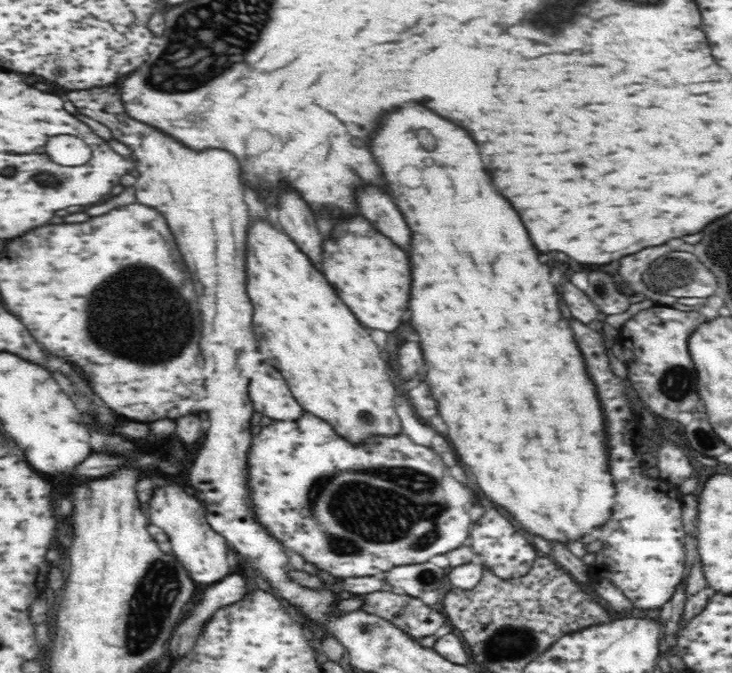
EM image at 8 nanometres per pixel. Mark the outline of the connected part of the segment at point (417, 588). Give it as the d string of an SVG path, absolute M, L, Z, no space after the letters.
M430 561L418 566L398 566L390 574L384 574L384 582L398 594L420 598L426 590L438 590L445 585L446 576L443 568Z

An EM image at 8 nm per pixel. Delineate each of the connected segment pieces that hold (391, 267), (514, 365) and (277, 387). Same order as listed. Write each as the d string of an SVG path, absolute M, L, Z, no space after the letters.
M354 218L348 224L338 224L334 228L336 236L342 236L336 244L326 242L324 244L324 260L322 260L322 272L326 274L328 282L336 288L336 294L344 300L344 304L356 314L356 318L372 330L382 332L394 332L402 326L406 320L406 298L410 298L410 258L404 250L400 250L396 244L392 244L388 238L384 238L380 232L376 234L374 228L364 222L362 218Z
M402 108L386 116L382 130L376 134L372 142L372 150L376 160L382 164L384 174L388 178L390 190L396 198L398 208L404 212L412 232L414 232L414 248L410 252L412 258L412 326L420 332L420 344L426 358L428 368L428 384L434 400L438 402L438 412L442 412L444 422L448 424L448 440L454 444L456 454L462 464L476 476L482 492L504 508L518 524L533 538L542 538L550 544L567 546L570 542L580 542L584 536L590 536L594 526L602 526L606 522L606 514L610 514L610 502L614 502L614 494L610 490L610 482L606 482L606 442L602 442L602 410L598 410L598 398L594 398L594 386L590 386L590 378L586 378L586 366L582 366L582 354L578 354L578 346L574 346L574 334L570 334L570 324L562 318L560 312L560 294L550 282L550 268L538 262L538 252L528 238L526 228L520 222L520 216L502 198L488 174L482 172L480 152L472 138L452 122L418 108Z
M262 364L258 374L250 381L250 399L256 412L274 420L297 420L304 410L294 402L286 380L270 364Z

